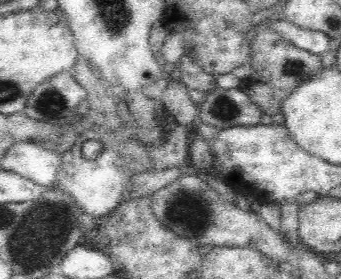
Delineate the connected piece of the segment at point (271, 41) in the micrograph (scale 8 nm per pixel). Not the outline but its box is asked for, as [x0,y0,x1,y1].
[244,29,321,116]

